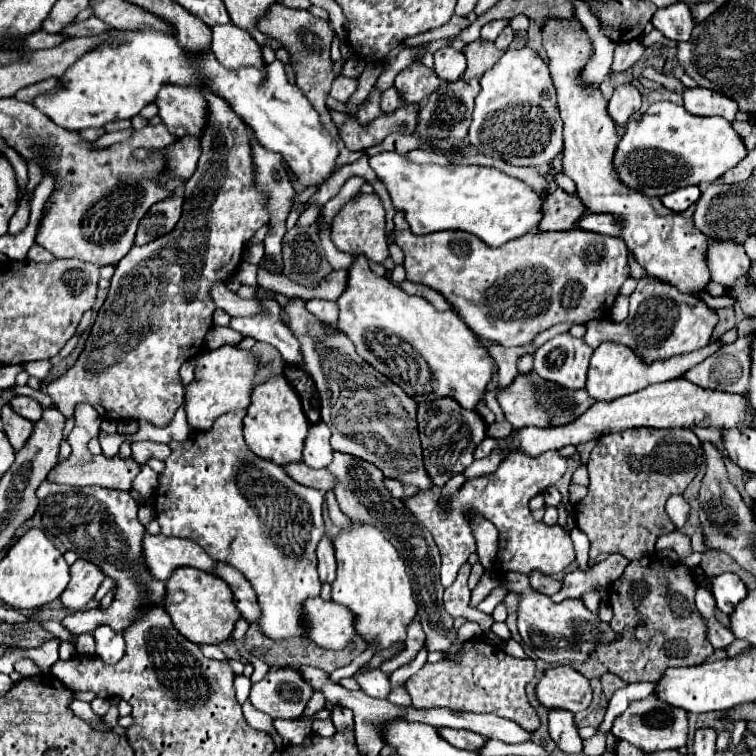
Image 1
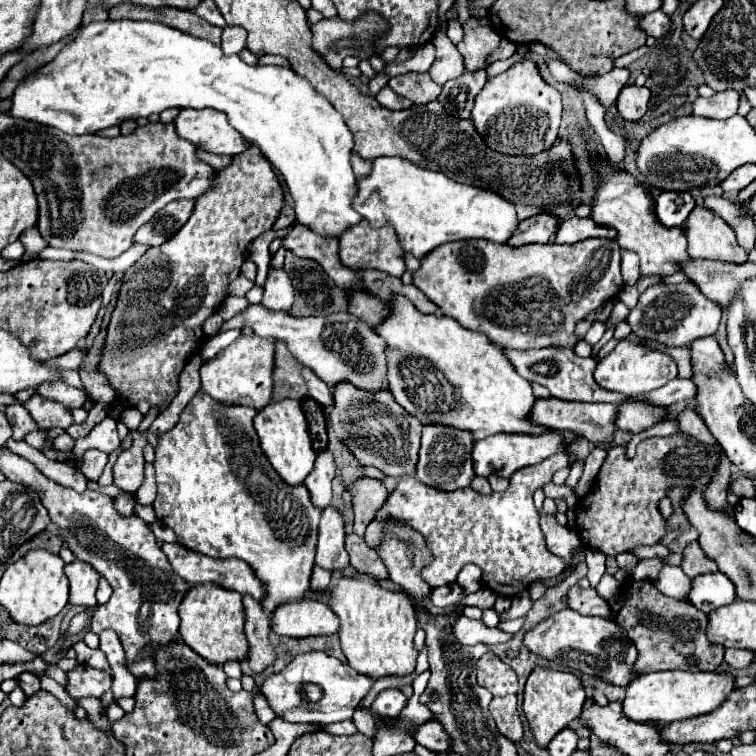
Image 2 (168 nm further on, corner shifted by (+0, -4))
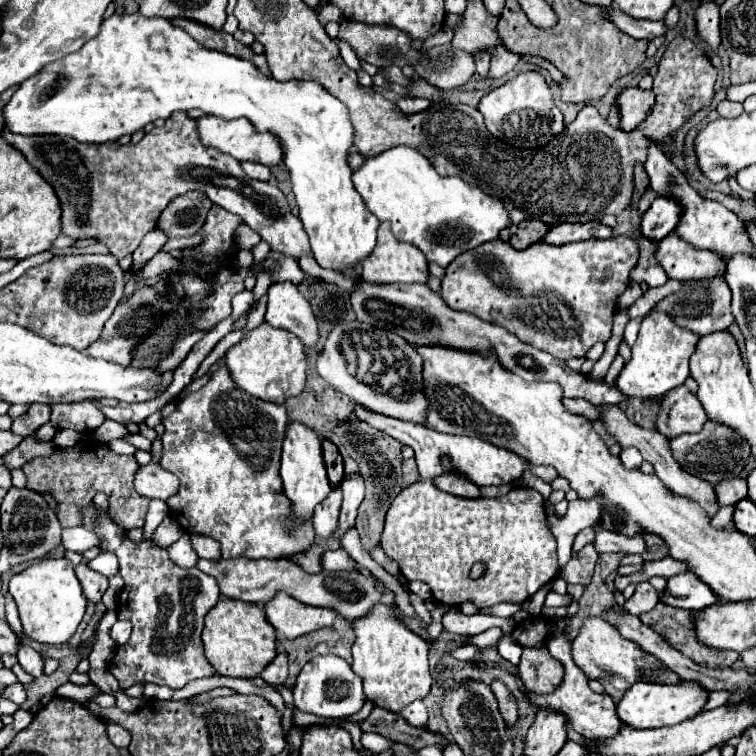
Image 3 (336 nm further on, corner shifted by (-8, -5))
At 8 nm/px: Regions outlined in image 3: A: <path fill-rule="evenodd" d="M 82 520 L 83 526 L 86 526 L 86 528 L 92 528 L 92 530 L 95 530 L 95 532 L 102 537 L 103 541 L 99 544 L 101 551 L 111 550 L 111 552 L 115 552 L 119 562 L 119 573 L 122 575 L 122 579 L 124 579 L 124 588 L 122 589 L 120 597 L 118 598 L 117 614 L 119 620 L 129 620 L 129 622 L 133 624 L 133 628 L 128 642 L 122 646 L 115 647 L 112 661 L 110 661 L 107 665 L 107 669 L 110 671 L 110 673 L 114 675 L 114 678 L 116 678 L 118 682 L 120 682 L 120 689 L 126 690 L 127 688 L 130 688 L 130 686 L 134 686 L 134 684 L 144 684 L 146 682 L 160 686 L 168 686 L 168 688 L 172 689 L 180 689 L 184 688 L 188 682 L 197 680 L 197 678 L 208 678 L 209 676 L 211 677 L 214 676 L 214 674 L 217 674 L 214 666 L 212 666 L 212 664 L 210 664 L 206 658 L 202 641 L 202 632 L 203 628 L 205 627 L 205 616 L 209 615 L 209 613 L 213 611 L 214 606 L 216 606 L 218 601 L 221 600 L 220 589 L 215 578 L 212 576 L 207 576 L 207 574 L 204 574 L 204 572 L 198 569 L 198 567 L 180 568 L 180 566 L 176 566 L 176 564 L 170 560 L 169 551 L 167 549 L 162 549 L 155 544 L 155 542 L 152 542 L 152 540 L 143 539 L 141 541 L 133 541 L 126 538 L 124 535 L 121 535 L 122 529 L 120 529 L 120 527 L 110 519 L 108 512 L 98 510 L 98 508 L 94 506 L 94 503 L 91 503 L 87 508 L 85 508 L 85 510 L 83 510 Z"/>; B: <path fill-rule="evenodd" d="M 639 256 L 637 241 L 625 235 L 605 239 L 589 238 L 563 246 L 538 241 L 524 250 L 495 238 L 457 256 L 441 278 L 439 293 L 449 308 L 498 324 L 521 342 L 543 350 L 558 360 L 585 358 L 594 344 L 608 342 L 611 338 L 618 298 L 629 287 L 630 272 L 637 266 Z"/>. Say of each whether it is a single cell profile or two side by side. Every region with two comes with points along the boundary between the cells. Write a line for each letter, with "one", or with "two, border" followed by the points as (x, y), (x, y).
A: one
B: one

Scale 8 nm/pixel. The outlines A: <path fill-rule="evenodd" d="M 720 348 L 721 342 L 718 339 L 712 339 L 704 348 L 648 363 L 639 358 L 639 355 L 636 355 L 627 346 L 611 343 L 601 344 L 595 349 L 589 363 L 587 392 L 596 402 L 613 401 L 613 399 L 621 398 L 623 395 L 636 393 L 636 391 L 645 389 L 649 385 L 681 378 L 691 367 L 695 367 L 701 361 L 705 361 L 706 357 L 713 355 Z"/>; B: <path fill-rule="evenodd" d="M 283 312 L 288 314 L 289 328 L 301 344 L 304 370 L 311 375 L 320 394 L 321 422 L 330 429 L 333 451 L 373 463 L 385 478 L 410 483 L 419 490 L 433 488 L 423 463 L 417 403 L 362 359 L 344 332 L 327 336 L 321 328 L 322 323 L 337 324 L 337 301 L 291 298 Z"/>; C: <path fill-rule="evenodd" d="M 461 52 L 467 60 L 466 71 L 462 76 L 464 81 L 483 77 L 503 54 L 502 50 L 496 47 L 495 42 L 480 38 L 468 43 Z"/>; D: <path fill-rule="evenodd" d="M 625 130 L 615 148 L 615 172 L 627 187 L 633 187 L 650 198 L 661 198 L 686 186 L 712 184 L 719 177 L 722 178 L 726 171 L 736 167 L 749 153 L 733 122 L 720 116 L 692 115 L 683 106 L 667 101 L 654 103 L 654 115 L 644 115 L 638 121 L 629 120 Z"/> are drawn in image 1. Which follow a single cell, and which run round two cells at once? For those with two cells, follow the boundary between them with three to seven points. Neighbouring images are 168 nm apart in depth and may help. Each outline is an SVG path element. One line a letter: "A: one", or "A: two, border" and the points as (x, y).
A: one
B: two, border (305, 300), (305, 308), (322, 322)
C: one
D: one

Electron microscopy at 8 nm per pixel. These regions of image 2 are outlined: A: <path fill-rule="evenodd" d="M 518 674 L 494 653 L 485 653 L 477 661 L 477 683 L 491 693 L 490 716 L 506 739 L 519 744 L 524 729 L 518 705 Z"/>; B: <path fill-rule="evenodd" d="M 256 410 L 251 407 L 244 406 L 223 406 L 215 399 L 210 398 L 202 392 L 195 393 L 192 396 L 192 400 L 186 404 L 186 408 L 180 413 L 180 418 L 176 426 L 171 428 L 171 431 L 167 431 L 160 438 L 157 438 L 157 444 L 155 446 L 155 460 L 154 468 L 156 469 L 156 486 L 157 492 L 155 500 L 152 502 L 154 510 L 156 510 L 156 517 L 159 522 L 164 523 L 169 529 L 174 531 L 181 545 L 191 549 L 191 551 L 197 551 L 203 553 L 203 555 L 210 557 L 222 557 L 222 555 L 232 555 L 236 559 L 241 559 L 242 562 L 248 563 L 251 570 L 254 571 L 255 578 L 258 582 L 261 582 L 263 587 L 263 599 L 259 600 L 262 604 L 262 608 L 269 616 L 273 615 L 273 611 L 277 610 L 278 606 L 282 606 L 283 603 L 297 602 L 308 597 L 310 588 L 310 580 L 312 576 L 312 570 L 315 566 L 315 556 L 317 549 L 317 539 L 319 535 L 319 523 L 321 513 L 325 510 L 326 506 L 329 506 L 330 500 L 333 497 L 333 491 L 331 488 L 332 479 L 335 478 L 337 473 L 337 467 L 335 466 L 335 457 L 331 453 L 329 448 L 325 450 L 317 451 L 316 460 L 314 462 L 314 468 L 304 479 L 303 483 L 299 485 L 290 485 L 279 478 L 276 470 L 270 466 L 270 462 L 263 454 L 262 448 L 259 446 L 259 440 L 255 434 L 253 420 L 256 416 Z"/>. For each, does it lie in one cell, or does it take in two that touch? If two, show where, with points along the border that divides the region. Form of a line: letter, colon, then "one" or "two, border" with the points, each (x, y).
A: one
B: two, border (302, 484), (307, 488), (312, 500), (322, 510)

